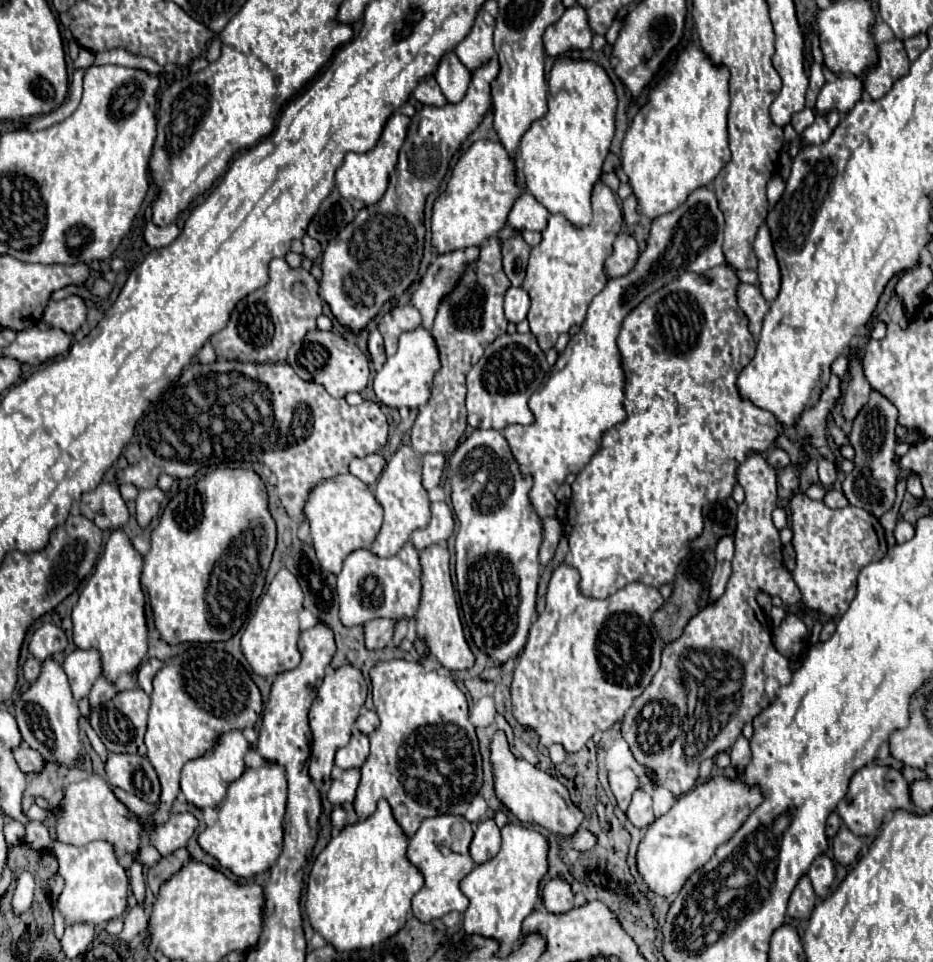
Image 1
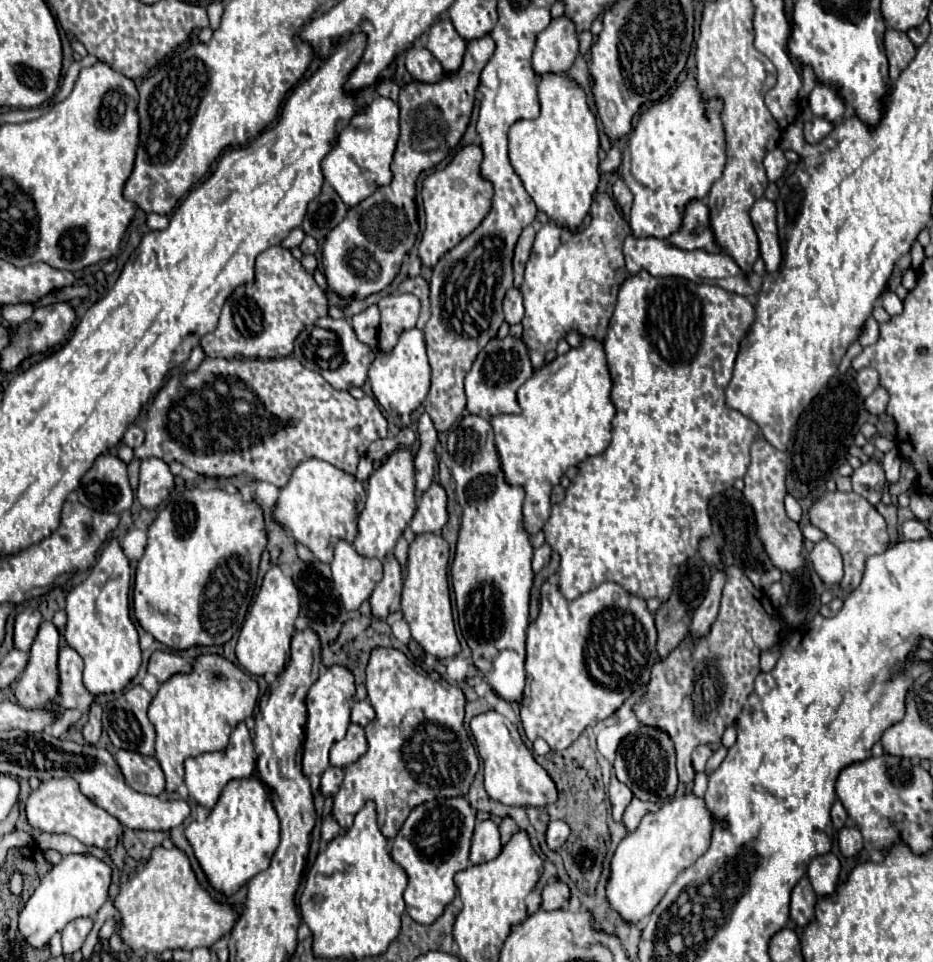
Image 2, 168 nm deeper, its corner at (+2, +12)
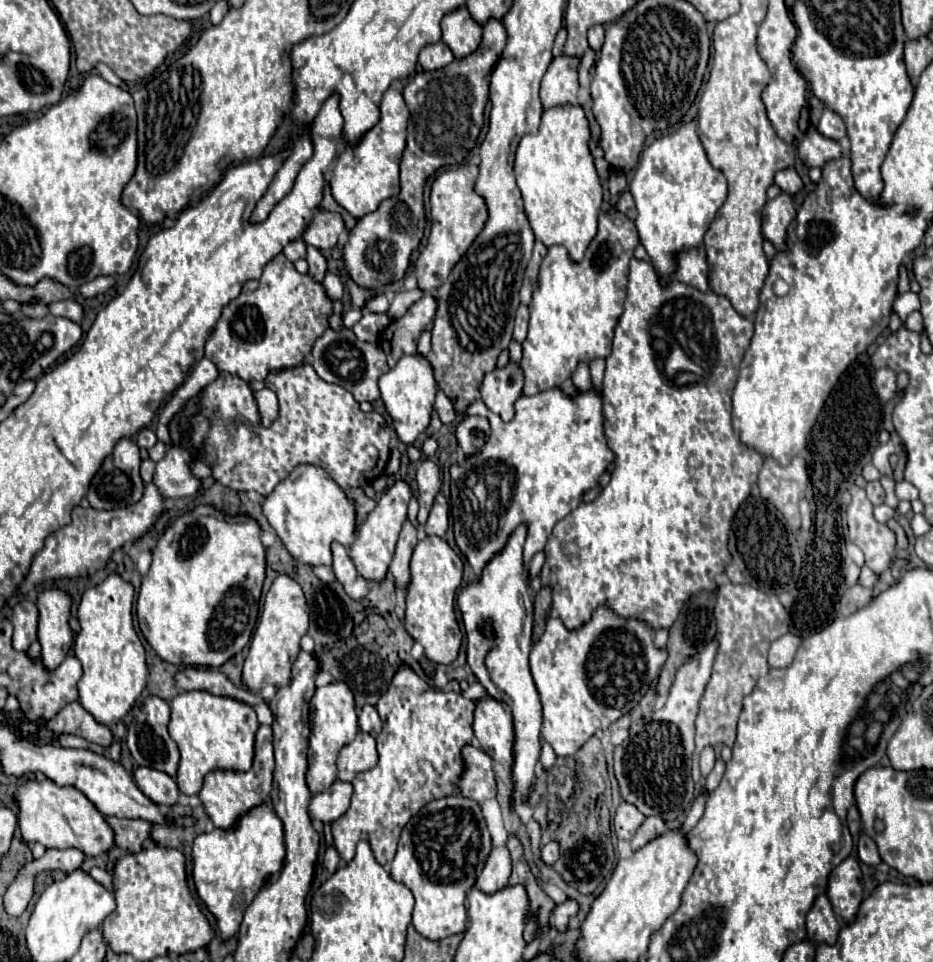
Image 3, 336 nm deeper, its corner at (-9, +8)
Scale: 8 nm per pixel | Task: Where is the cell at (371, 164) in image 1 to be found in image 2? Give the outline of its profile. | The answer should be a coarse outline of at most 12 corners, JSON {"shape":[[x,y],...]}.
{"shape":[[375,96],[321,170],[347,206],[391,182],[399,106]]}

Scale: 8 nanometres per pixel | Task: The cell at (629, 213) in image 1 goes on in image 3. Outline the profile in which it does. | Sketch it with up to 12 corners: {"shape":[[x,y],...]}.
{"shape":[[628,190],[616,202],[630,220],[636,220],[636,204]]}

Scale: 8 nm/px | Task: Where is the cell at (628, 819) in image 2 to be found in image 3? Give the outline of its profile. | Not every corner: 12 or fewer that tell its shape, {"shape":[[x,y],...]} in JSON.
{"shape":[[648,816],[632,838],[632,850],[666,830],[662,818]]}

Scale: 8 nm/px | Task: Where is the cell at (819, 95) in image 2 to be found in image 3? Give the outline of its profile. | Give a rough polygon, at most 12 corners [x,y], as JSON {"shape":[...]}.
{"shape":[[824,108],[818,130],[828,138],[846,136],[846,122]]}

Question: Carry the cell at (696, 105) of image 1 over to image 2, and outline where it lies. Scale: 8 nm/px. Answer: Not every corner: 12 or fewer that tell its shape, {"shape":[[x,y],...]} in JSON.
{"shape":[[695,70],[641,114],[621,178],[633,238],[669,238],[723,174]]}

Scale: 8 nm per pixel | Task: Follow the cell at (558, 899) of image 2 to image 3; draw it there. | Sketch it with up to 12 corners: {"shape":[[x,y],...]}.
{"shape":[[568,898],[558,904],[550,916],[550,924],[562,932],[568,920],[576,916],[578,902]]}

